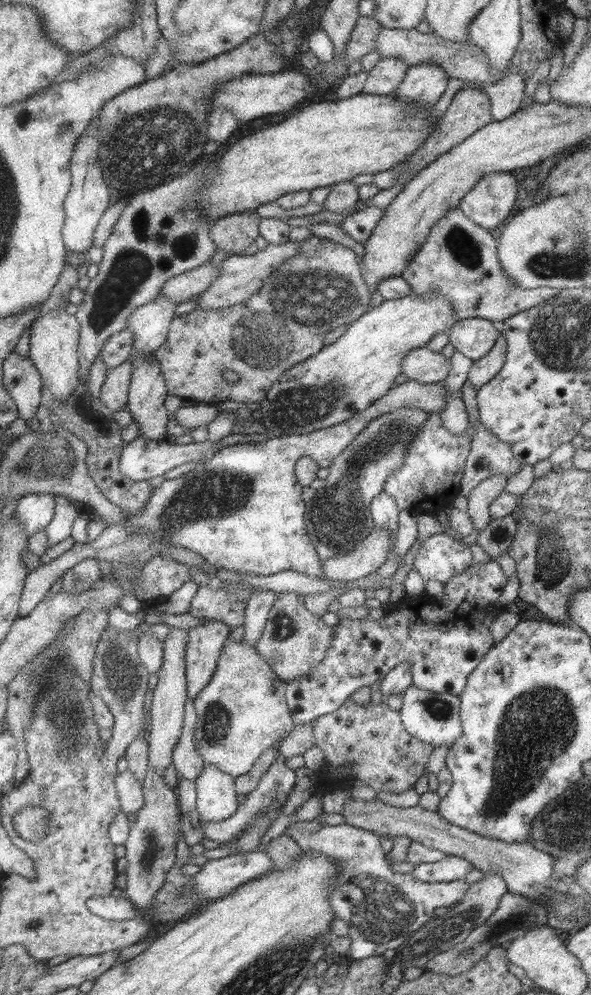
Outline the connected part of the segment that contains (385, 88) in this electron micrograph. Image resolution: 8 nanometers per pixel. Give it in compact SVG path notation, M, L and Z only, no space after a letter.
M380 59L367 73L361 93L371 95L393 95L408 67L398 59Z

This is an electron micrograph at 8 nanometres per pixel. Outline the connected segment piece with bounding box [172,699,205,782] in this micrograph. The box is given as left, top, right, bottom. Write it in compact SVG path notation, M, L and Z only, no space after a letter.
M191 699L184 704L182 727L179 739L172 753L172 766L179 779L194 782L202 774L205 762L193 747L193 729L195 729L196 714Z

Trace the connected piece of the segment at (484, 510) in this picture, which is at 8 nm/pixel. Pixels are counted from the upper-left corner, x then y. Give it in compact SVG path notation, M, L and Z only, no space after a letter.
M503 474L489 476L488 479L483 479L476 484L466 496L468 502L466 513L475 528L475 534L479 534L489 524L491 520L489 504L503 491L507 478Z

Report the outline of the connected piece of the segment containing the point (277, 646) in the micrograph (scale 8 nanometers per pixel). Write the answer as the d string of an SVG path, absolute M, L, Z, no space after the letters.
M293 592L279 593L269 609L264 631L259 634L255 646L257 652L263 656L275 676L285 682L293 682L293 678L305 676L315 664L319 664L331 646L331 626L325 624L321 617L317 617L305 610L302 596Z

